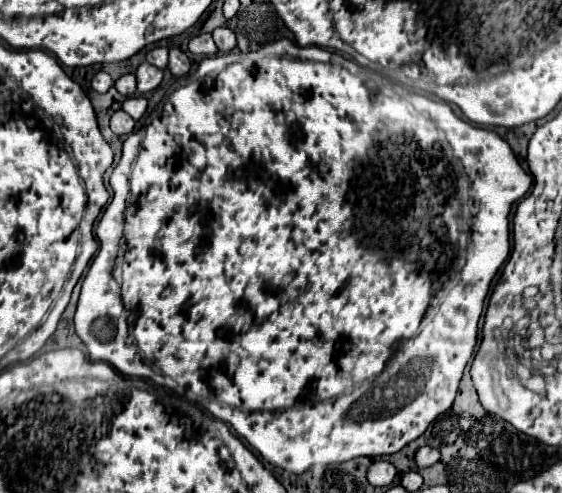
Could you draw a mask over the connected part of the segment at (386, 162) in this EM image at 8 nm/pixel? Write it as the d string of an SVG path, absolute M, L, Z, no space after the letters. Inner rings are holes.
M288 38L267 43L257 51L238 55L228 53L204 59L194 73L204 77L192 77L191 82L168 95L164 99L166 103L146 117L148 123L144 123L124 141L122 159L110 177L114 197L96 227L100 249L82 281L82 293L74 315L76 333L88 347L92 359L108 361L122 375L130 377L150 379L148 373L152 371L160 371L172 377L172 381L176 381L184 393L202 397L196 401L216 419L230 423L232 429L242 439L246 439L270 465L290 473L304 473L312 465L344 463L362 455L378 457L396 453L410 441L418 439L426 427L454 403L464 367L474 353L478 322L484 311L484 299L490 289L490 281L510 255L510 207L522 199L532 185L532 177L520 167L516 155L502 137L498 137L494 131L462 121L454 115L449 103L424 91L426 83L434 83L426 71L420 75L420 79L410 79L402 71L384 69L358 55L352 47L350 49L350 55L347 56L363 67L377 67L380 72L386 71L390 82L380 75L364 77L365 70L340 53L316 46L298 47ZM400 147L402 153L392 155L392 151L400 151ZM360 155L362 159L374 159L374 163L362 163L362 171L358 171L356 157ZM122 235L126 237L128 253L122 265L122 289L118 297L118 285L114 285L112 269ZM462 255L466 255L466 265L460 275L452 275L460 269ZM396 351L398 355L394 355L394 359L386 365L386 361ZM378 373L380 377L376 381L368 381Z

